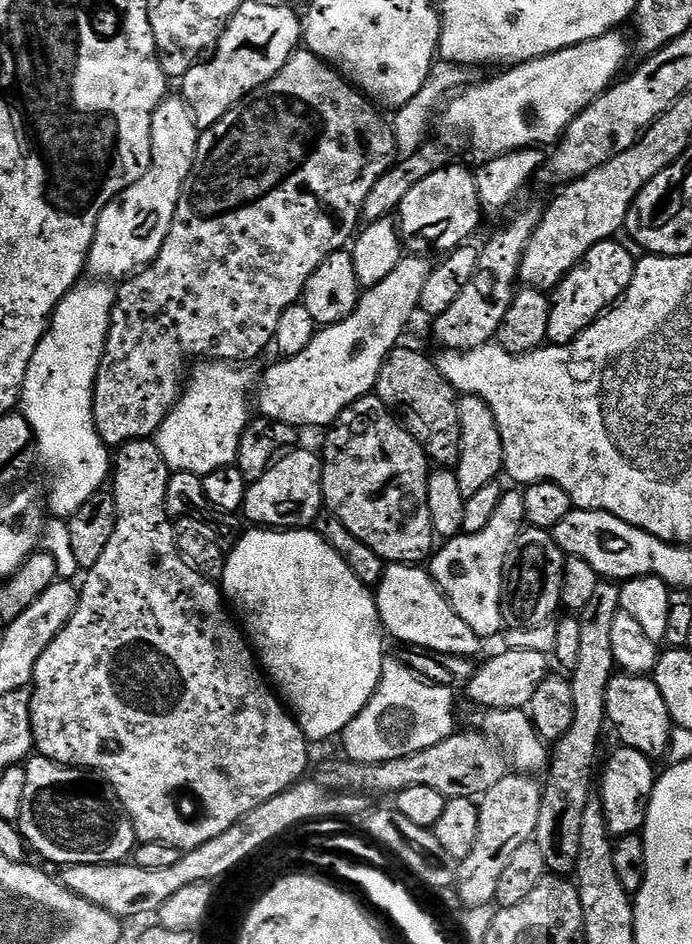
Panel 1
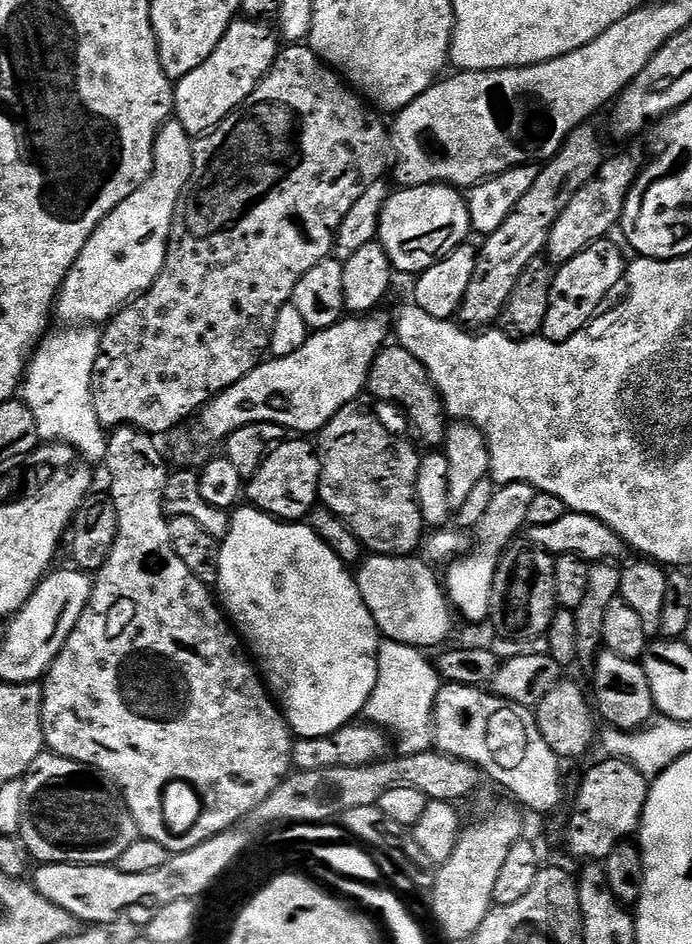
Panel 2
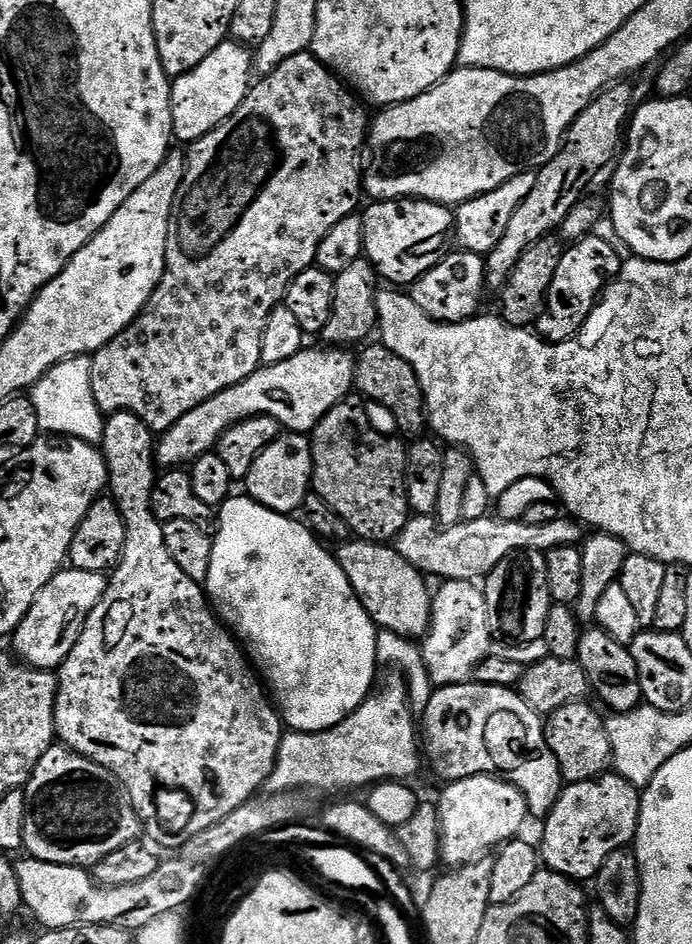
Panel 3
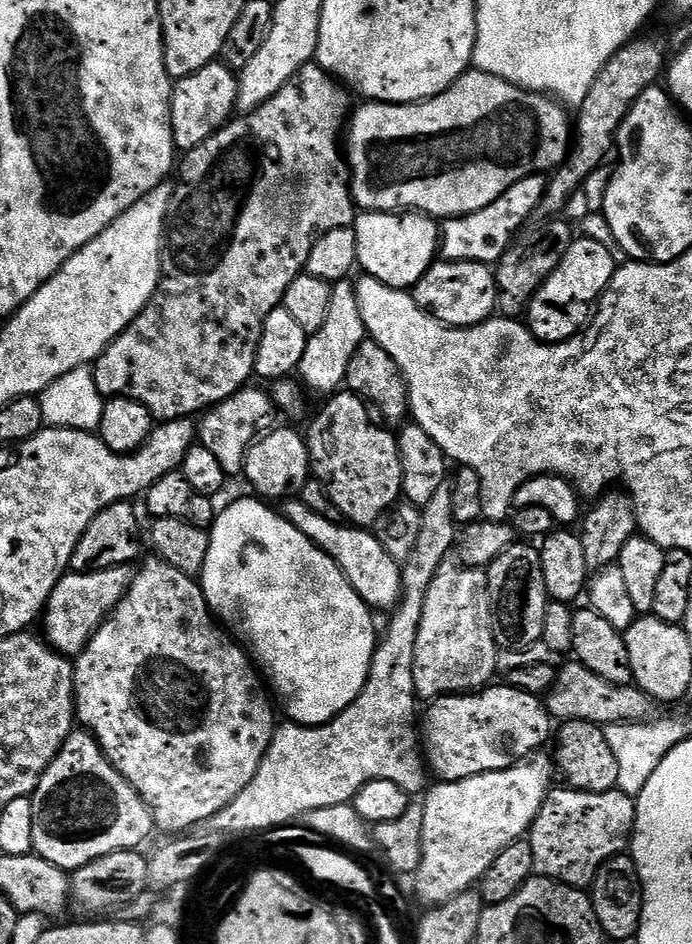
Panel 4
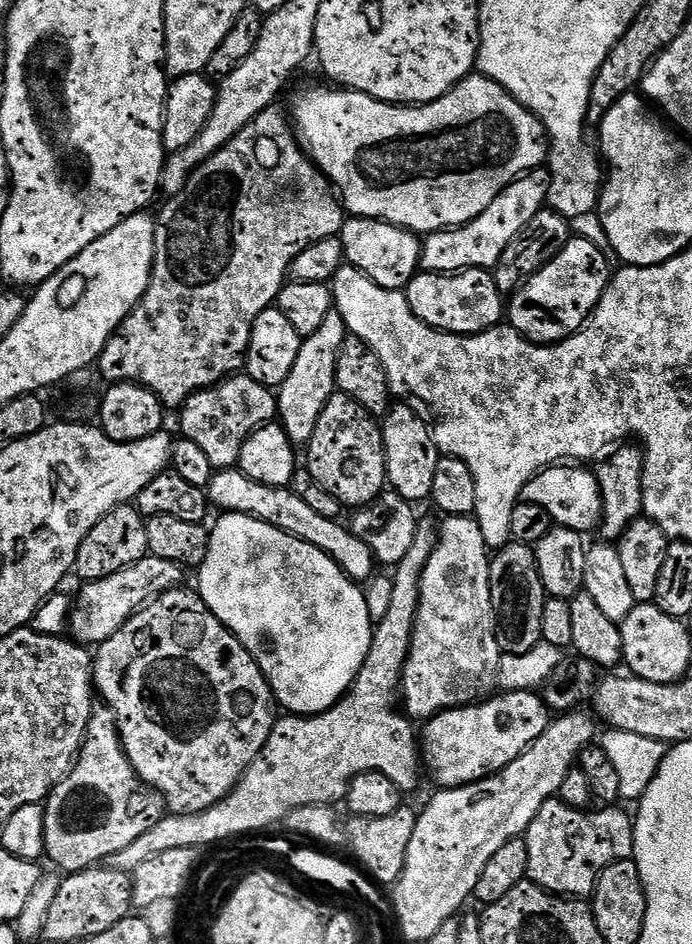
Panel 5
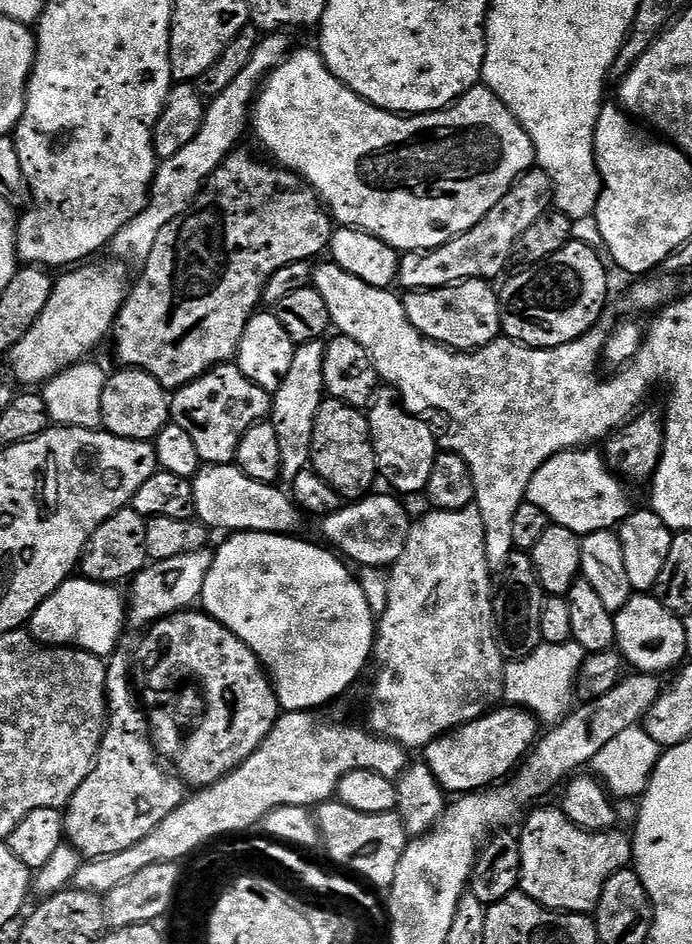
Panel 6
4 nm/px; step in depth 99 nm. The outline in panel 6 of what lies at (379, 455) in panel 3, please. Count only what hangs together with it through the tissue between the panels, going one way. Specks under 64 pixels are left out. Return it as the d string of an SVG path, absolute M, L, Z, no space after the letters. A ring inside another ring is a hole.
M325 399L316 415L310 466L323 480L330 482L330 486L334 486L345 501L351 502L369 495L373 491L372 483L378 480L378 473L376 455L368 438L367 415L341 400Z

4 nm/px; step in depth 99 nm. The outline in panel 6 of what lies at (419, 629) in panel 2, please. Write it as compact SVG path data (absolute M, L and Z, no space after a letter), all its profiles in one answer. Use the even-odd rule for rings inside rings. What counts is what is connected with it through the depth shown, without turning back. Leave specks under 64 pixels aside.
M209 464L201 467L200 471L192 477L192 490L194 492L195 519L205 524L210 530L225 528L225 533L233 532L278 532L292 534L300 524L302 513L297 508L287 491L284 492L276 484L263 484L246 475L241 468L232 464Z

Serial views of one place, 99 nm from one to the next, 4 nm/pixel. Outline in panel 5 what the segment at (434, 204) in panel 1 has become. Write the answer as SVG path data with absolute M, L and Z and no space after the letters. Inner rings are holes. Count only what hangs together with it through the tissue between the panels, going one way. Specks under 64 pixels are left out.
M348 218L345 219L339 238L344 247L345 261L369 276L378 286L404 290L418 274L422 240L417 233L407 228L387 224L384 220Z

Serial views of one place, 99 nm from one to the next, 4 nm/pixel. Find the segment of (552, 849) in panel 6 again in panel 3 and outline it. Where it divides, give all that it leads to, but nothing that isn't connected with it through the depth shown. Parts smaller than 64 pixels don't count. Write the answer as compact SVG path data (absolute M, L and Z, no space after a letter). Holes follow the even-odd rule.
M618 774L569 783L542 820L544 833L538 839L538 851L543 867L577 882L595 881L602 862L606 862L614 850L628 848L635 841L640 825L641 795L641 789Z

